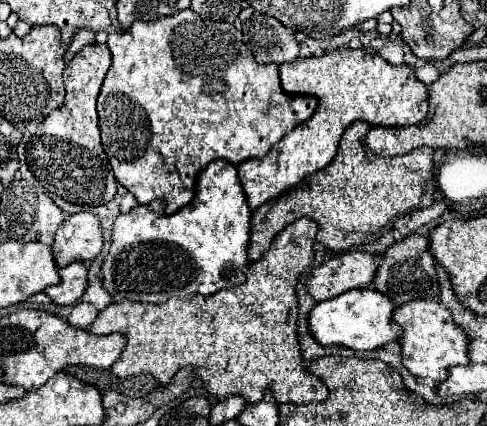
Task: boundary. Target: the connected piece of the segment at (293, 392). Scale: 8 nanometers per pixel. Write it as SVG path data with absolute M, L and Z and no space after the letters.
M298 219L280 231L272 247L260 261L248 265L246 281L232 289L222 289L214 295L194 295L188 299L170 299L160 305L152 303L110 303L106 309L98 313L94 323L88 327L92 335L110 335L122 333L126 337L126 347L120 359L110 367L116 377L132 377L148 373L160 385L168 385L174 373L182 367L192 367L194 375L202 381L204 389L214 395L218 401L240 395L246 403L260 403L266 389L272 391L276 403L296 403L306 405L312 401L324 401L328 397L326 385L318 381L318 377L310 375L302 361L302 351L298 347L296 337L296 311L298 311L298 297L296 297L296 283L304 269L314 261L314 243L316 243L318 225L310 219Z

